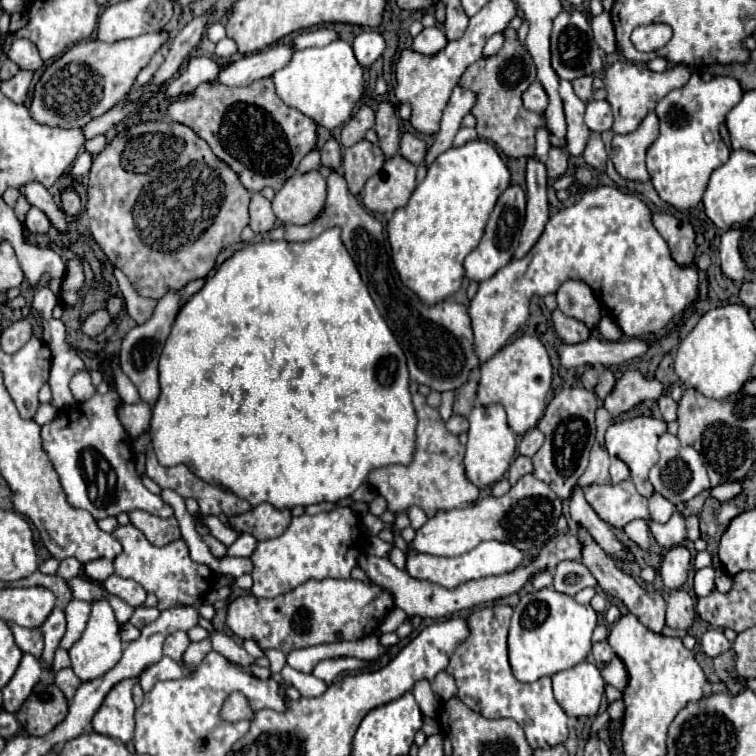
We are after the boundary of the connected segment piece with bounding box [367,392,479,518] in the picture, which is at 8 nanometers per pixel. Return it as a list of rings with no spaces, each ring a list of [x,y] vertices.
[[[419,392],[413,394],[413,406],[415,406],[415,412],[417,412],[417,440],[415,440],[415,452],[413,452],[411,464],[375,468],[375,470],[371,470],[367,482],[373,486],[373,490],[377,490],[379,496],[383,496],[387,500],[387,504],[389,504],[387,508],[391,512],[405,512],[409,506],[417,504],[417,506],[421,506],[425,510],[425,514],[429,518],[433,518],[433,514],[437,514],[437,512],[449,512],[449,510],[465,508],[465,506],[473,504],[477,500],[477,496],[479,496],[479,490],[465,476],[465,466],[463,466],[465,448],[459,444],[459,438],[445,430],[445,424],[441,420],[439,412],[435,408],[431,408],[425,402],[425,396],[421,396]]]

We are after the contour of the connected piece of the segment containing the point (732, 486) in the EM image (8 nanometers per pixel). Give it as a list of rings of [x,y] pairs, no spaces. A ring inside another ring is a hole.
[[[725,482],[725,484],[719,484],[711,494],[713,494],[713,498],[717,498],[719,502],[729,502],[729,500],[733,500],[735,496],[741,494],[741,484],[739,484],[739,482]]]

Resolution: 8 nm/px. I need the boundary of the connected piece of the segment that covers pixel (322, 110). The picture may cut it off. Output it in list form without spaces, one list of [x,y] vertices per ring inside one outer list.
[[[335,40],[323,48],[297,50],[291,62],[273,74],[279,98],[299,112],[311,116],[319,126],[329,130],[343,126],[363,96],[363,68],[353,48],[345,40]]]

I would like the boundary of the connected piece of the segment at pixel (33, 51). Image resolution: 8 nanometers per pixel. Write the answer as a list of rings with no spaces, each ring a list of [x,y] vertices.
[[[15,38],[11,42],[7,58],[11,58],[19,68],[27,68],[27,70],[37,70],[43,66],[39,50],[27,38]]]

